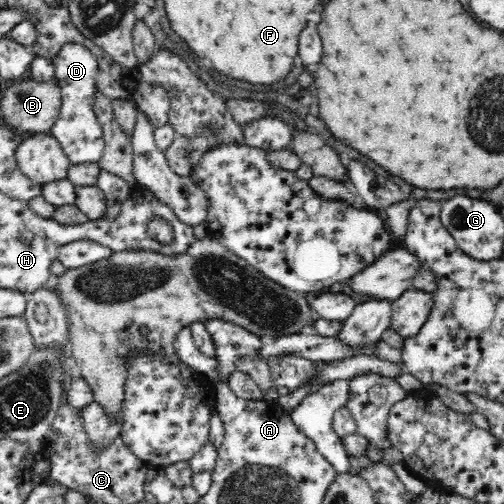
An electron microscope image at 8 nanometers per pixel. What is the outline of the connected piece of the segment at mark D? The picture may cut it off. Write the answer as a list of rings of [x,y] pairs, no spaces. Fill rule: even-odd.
[[[75,43],[64,44],[59,54],[51,59],[55,82],[61,89],[62,104],[50,133],[60,143],[71,165],[98,163],[105,148],[103,128],[93,111],[93,102],[98,94],[97,78],[101,75],[99,63],[87,47]]]

